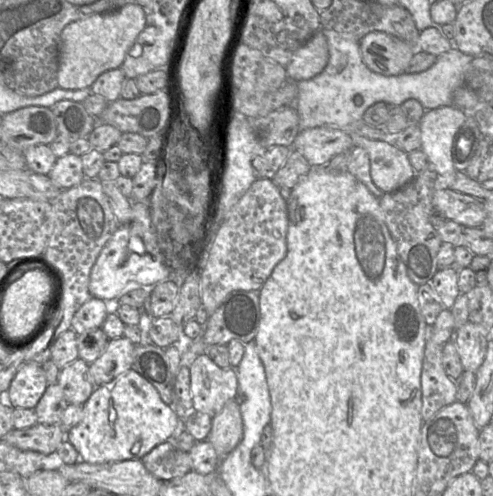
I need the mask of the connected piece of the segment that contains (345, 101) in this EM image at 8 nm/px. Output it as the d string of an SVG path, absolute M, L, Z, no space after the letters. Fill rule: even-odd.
M322 30L328 42L329 61L325 69L317 76L296 82L298 94L294 107L299 115L299 131L315 127L346 128L360 122L364 112L377 102L385 102L392 107L401 106L408 99L416 99L426 111L442 106L452 106L453 92L464 85L465 69L474 58L453 46L449 51L437 56L435 63L425 71L386 76L373 72L365 65L361 57L359 41L344 37L334 30Z

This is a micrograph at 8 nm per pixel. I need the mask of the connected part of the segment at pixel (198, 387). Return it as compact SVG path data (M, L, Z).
M206 353L197 356L188 368L192 410L213 419L228 401L238 399L235 368L220 368Z

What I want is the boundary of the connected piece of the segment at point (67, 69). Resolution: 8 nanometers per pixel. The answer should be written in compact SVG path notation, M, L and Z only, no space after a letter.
M136 4L68 24L59 38L58 86L65 90L90 88L102 73L120 68L127 51L146 26L145 10Z

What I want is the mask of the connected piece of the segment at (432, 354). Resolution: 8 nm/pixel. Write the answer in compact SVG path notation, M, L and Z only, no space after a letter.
M430 339L425 345L421 370L421 416L424 422L457 400L457 382L446 374L442 365L442 347Z

